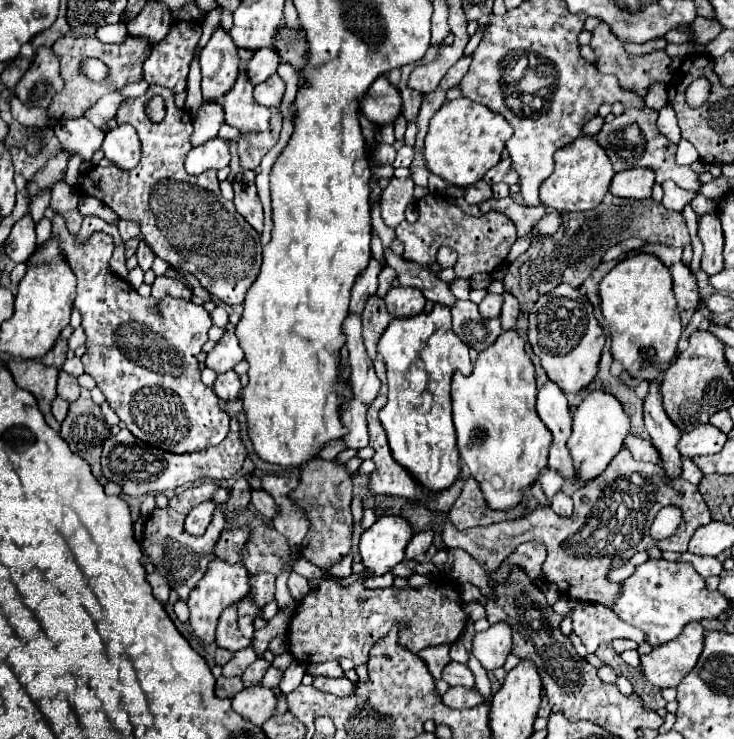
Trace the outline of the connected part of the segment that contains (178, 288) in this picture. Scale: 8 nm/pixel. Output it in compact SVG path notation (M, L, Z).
M159 276L155 278L153 282L153 292L151 296L161 300L165 296L173 296L173 298L185 298L185 300L191 300L193 298L193 292L187 288L187 284L183 284L181 280L177 278L167 278L167 276Z

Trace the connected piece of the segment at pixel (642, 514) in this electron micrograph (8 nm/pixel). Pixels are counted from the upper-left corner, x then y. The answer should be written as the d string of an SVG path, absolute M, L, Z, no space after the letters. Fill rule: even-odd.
M625 448L609 462L607 470L597 480L591 480L589 484L585 484L585 488L579 488L573 494L573 500L575 512L571 518L557 518L551 508L537 508L525 518L505 520L491 526L475 526L465 532L445 528L445 512L405 506L403 514L419 528L431 524L441 526L445 546L463 548L487 572L493 572L505 560L505 556L509 556L521 542L543 542L547 548L547 560L541 566L545 580L549 584L555 584L561 594L573 600L599 602L605 608L613 608L617 596L621 594L621 584L607 580L613 562L629 560L635 552L649 550L653 546L659 550L683 554L687 552L687 544L695 530L711 522L709 508L703 496L697 492L695 484L689 484L685 480L665 480L665 472L661 466L633 460L629 450ZM665 506L677 506L683 512L683 522L671 538L655 540L651 538L649 528L657 512Z

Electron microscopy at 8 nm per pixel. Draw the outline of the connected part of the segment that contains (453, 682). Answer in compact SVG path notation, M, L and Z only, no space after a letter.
M449 662L445 666L443 680L449 686L465 686L465 688L473 688L475 686L475 678L473 678L471 670L467 668L467 664L459 664L459 662Z

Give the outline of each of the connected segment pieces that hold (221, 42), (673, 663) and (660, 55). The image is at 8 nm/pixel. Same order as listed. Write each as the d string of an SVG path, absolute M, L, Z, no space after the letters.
M217 28L201 52L201 88L205 102L219 102L233 88L239 76L239 62L231 36L223 28Z
M701 622L689 624L689 628L685 628L685 632L681 632L681 636L677 636L673 642L657 646L651 650L651 654L641 656L645 678L659 688L677 686L697 664L703 650L703 638L705 630Z
M601 22L593 32L591 32L591 48L595 52L595 66L599 72L603 74L613 74L617 76L621 88L639 94L641 98L647 96L647 90L655 84L655 82L663 82L667 84L671 80L671 58L665 52L653 52L647 56L633 56L627 54L623 50L623 42L617 40L611 32L609 26L605 22Z

